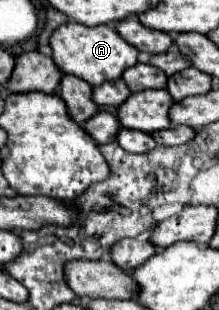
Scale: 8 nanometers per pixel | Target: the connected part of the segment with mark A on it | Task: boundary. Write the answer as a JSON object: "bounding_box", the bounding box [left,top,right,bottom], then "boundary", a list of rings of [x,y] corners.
{"bounding_box":[50,22,138,86],"boundary":[[[66,22],[52,34],[50,46],[52,46],[52,58],[56,66],[62,68],[64,74],[84,78],[92,86],[98,86],[108,80],[118,80],[122,78],[126,68],[138,64],[138,50],[110,26],[86,28],[78,22]]]}

